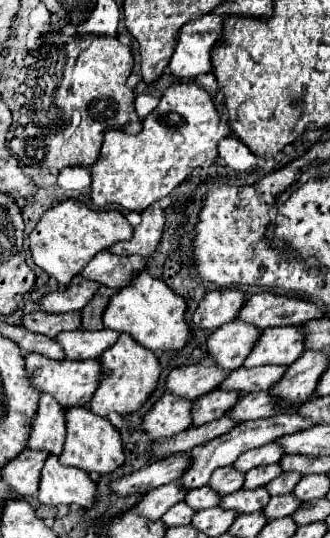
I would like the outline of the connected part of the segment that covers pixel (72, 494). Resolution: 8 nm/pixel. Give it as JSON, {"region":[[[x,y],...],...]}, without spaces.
{"region":[[[48,455],[40,473],[38,501],[46,505],[80,505],[90,507],[96,497],[96,485],[86,471],[64,467],[56,455]]]}

